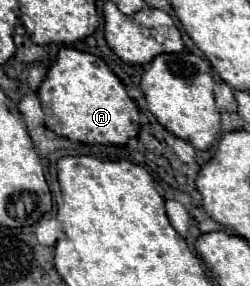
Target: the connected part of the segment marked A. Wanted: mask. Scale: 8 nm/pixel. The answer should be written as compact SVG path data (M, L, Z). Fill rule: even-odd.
M59 48L57 60L39 88L45 126L57 136L85 144L127 144L139 132L139 108L107 64L75 48Z

